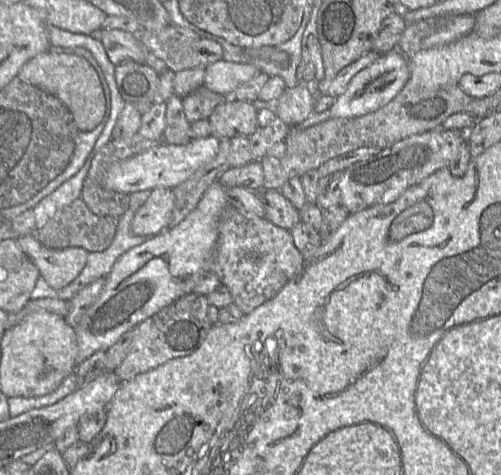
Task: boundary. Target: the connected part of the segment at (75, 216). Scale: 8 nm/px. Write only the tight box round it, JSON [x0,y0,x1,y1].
[35,198,118,253]

